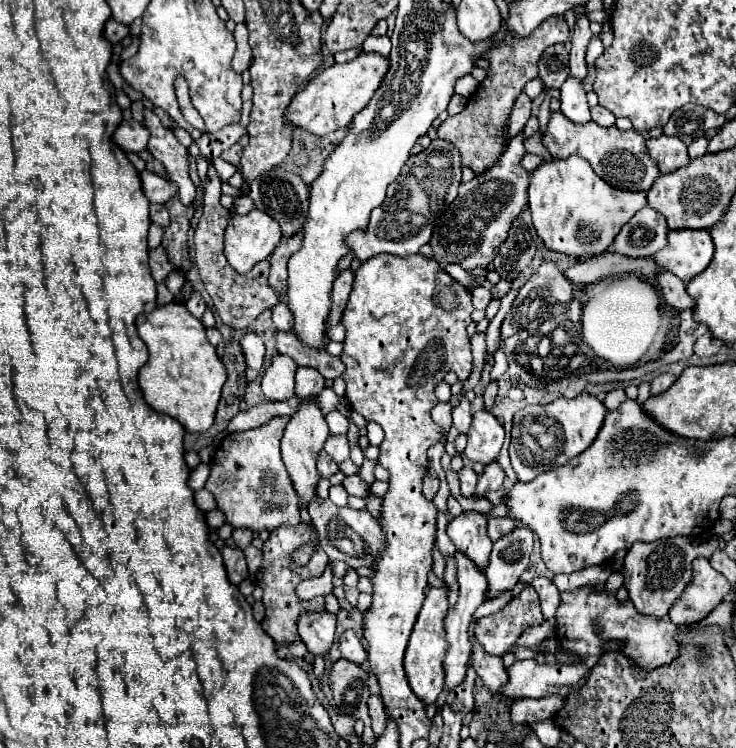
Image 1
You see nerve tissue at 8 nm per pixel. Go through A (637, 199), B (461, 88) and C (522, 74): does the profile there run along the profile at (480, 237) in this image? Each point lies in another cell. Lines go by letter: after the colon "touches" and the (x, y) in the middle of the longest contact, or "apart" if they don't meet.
A: touches (527, 189)
B: apart
C: touches (496, 160)

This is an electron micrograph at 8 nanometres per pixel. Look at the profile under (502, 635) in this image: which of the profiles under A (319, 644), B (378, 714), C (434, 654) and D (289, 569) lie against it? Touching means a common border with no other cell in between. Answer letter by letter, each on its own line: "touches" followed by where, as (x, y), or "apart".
A: apart
B: apart
C: apart
D: apart

